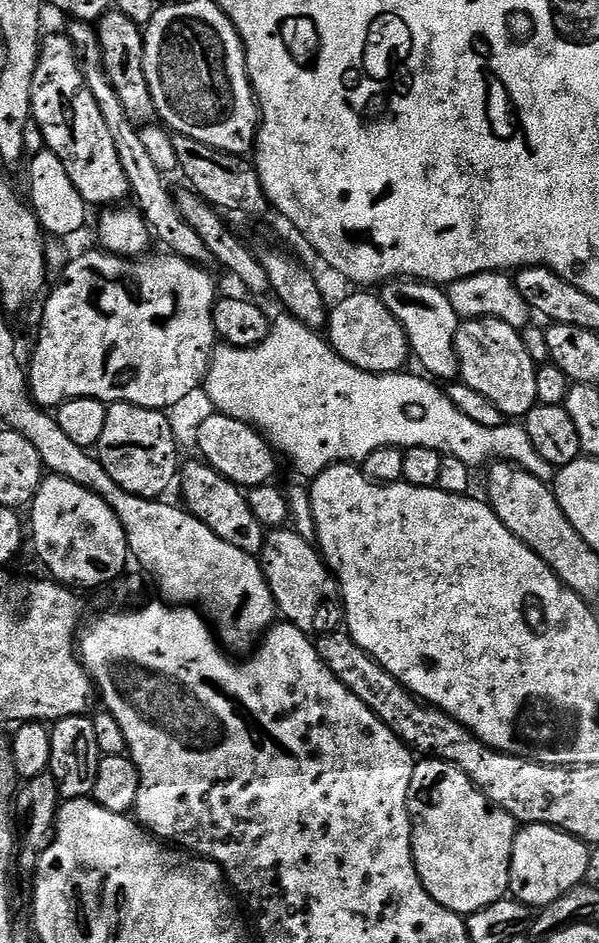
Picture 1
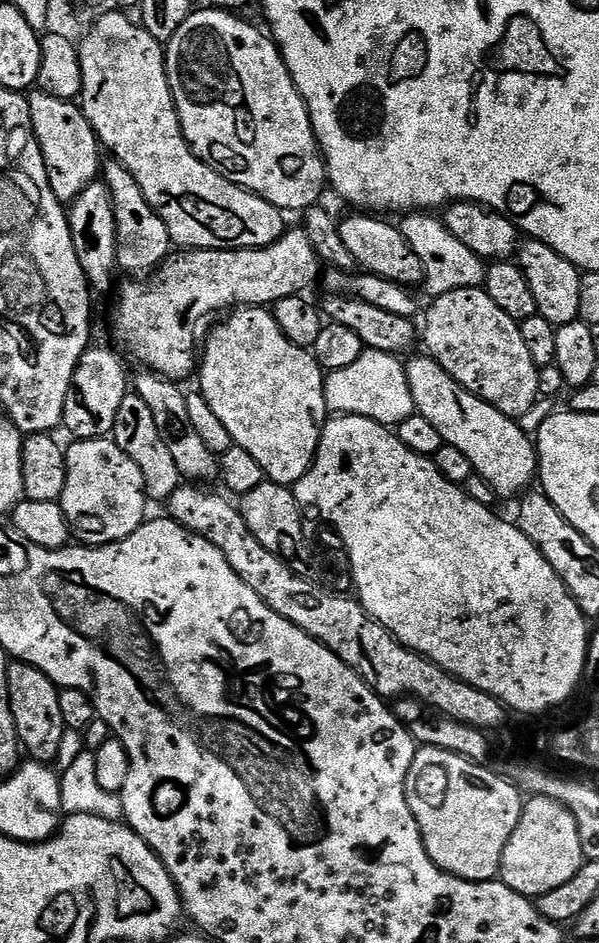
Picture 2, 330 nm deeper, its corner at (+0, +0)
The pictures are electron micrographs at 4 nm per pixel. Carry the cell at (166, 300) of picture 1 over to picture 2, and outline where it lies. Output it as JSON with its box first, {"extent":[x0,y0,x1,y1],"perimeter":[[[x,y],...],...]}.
{"extent":[116,227,322,382],"perimeter":[[[289,227],[280,239],[275,240],[270,246],[265,248],[242,248],[239,250],[184,250],[179,253],[181,256],[173,255],[164,261],[158,269],[156,281],[147,288],[144,284],[124,284],[120,288],[120,297],[116,300],[116,340],[137,360],[140,364],[149,364],[151,371],[161,378],[167,378],[173,382],[184,382],[188,375],[195,373],[198,368],[197,357],[192,357],[192,351],[196,348],[196,328],[195,324],[199,322],[203,316],[208,316],[211,312],[220,312],[223,308],[227,310],[235,309],[237,306],[275,306],[279,300],[298,296],[307,293],[307,288],[312,283],[317,283],[318,277],[322,272],[320,259],[316,257],[314,246],[310,242],[310,238],[305,234],[303,227]]]}

